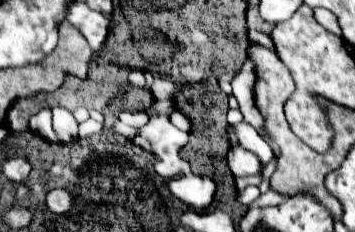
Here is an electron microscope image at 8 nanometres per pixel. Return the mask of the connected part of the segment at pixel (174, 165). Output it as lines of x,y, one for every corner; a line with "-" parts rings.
154,114
142,134
152,144
152,154
156,156
156,172
170,180
190,170
190,164
180,158
180,150
188,144
188,132
176,128
168,114

